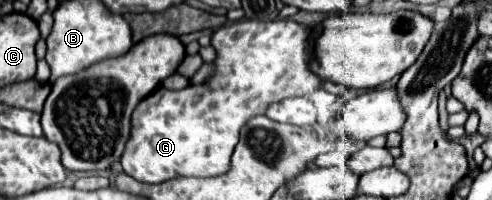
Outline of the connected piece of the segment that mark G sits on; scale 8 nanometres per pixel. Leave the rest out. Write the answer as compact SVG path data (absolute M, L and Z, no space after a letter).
M238 20L212 34L218 52L216 72L204 84L182 90L158 88L132 114L132 136L122 156L128 176L160 184L176 176L220 176L230 168L238 132L248 118L288 96L308 96L322 80L310 70L308 40L312 28L294 20Z

